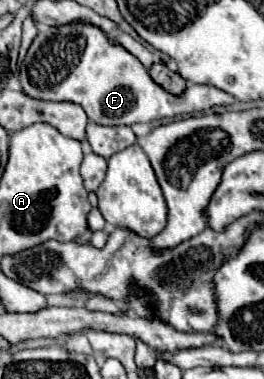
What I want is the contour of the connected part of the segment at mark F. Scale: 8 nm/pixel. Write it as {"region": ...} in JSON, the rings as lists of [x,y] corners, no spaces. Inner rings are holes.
{"region":[[[83,23],[43,29],[23,59],[19,81],[23,93],[29,97],[77,103],[85,109],[89,121],[99,125],[149,123],[193,111],[205,111],[215,105],[231,105],[235,101],[233,95],[211,85],[189,83],[181,95],[165,93],[165,89],[149,77],[149,71],[137,57],[121,45],[111,43],[101,29]]]}

